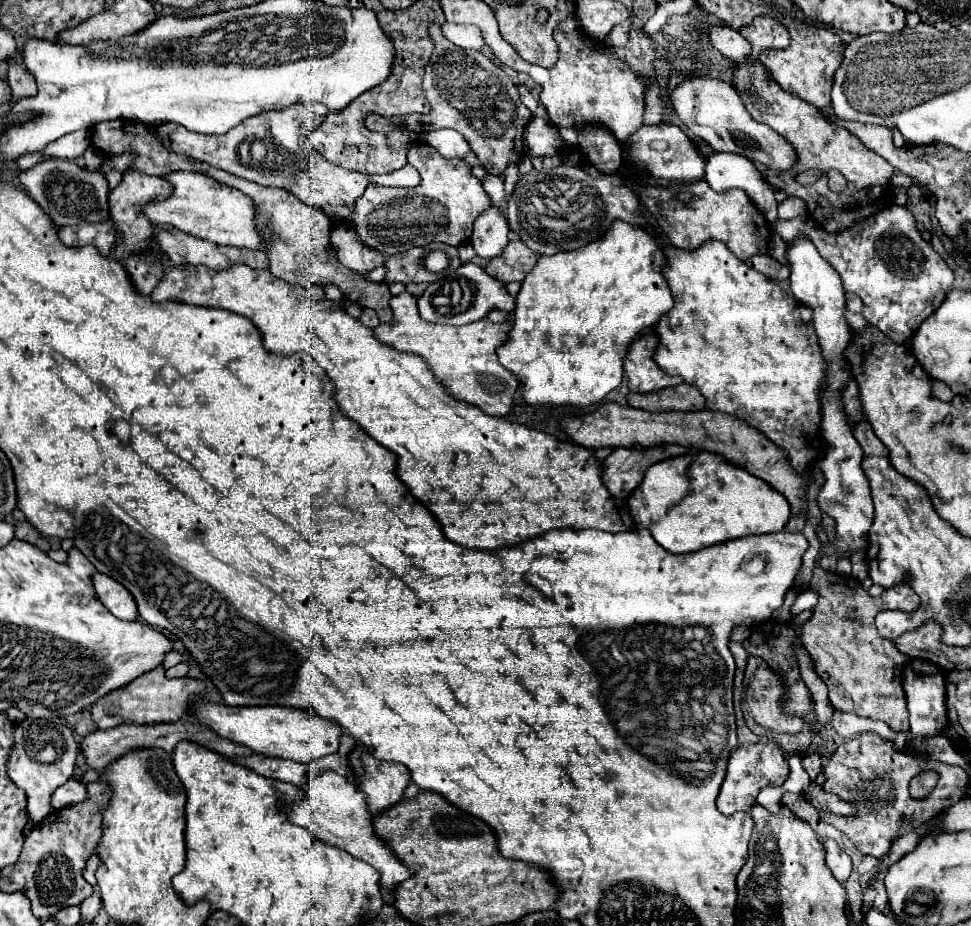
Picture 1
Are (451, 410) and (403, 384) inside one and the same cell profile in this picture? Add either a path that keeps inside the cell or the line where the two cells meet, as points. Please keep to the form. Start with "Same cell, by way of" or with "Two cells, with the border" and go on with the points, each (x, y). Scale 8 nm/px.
Same cell, by way of (428, 398)

